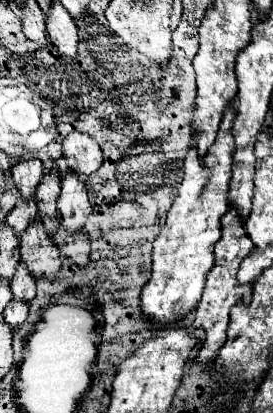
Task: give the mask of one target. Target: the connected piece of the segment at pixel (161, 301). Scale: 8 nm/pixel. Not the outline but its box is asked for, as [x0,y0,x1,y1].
[141,107,235,323]

